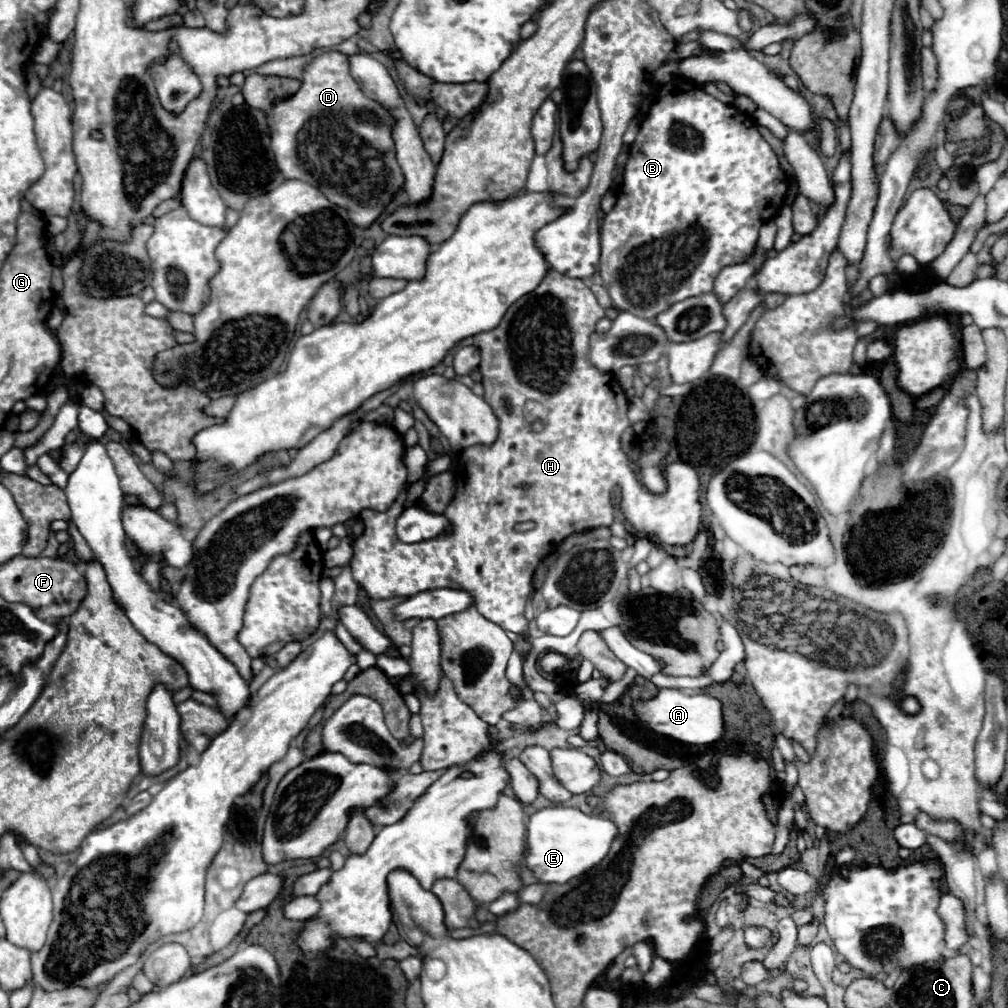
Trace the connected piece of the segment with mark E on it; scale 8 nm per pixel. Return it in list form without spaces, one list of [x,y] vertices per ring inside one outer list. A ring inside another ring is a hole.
[[[553,805],[535,811],[527,823],[527,855],[525,867],[543,883],[567,883],[571,877],[583,875],[595,867],[609,851],[617,827],[613,821],[599,815],[585,815],[579,809]]]

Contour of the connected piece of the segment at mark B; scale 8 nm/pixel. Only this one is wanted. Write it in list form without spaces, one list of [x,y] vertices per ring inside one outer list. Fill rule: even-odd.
[[[675,79],[675,83],[677,83],[675,85],[677,95],[659,95],[657,101],[651,105],[647,117],[643,119],[639,133],[629,149],[629,159],[625,163],[625,175],[623,175],[621,191],[617,195],[617,203],[611,209],[611,213],[605,215],[603,227],[601,227],[601,265],[599,265],[601,279],[609,291],[615,307],[619,307],[621,311],[629,311],[643,319],[655,319],[659,313],[663,313],[677,301],[683,301],[687,297],[697,297],[701,293],[709,293],[713,289],[713,281],[715,281],[717,273],[723,267],[737,265],[737,263],[749,259],[749,255],[755,249],[757,237],[759,237],[759,227],[765,221],[773,219],[775,213],[779,213],[779,209],[783,207],[785,191],[789,187],[785,173],[779,167],[777,155],[773,153],[771,145],[759,135],[755,119],[751,119],[747,113],[741,113],[735,105],[731,107],[731,105],[721,103],[719,99],[705,93],[695,83],[687,83],[683,79]]]

